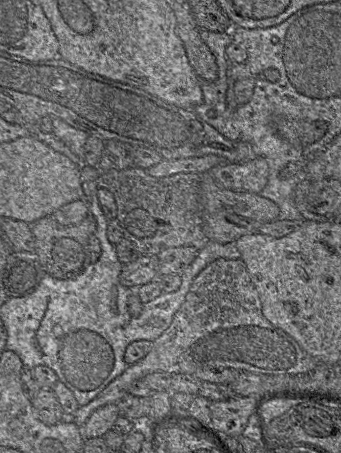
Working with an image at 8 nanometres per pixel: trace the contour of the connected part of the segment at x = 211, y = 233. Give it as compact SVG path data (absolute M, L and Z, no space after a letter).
M208 172L201 174L200 197L202 204L202 229L212 242L228 243L237 238L258 232L265 224L277 220L278 205L257 193L232 191L222 187Z

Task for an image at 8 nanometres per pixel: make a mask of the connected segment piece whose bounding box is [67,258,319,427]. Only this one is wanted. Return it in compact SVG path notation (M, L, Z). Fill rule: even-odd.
M219 258L208 264L193 280L190 289L169 327L154 341L148 353L139 361L128 367L92 401L80 406L76 412L67 417L78 427L82 427L92 412L107 405L115 404L128 394L132 382L143 379L154 372L168 374L194 374L202 368L231 368L243 373L269 375L296 375L307 373L318 366L318 361L307 354L300 345L280 328L273 326L262 314L259 294L253 285L244 261Z

